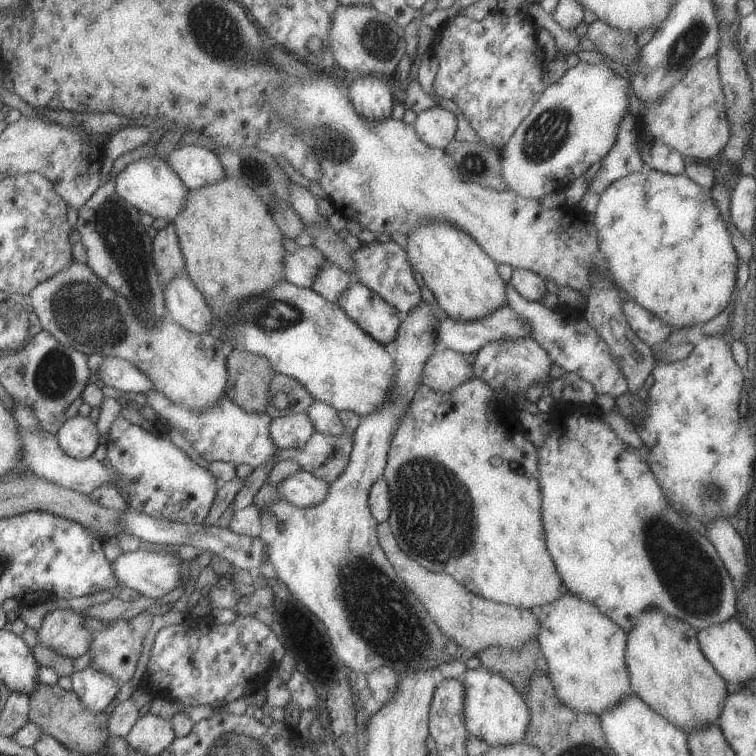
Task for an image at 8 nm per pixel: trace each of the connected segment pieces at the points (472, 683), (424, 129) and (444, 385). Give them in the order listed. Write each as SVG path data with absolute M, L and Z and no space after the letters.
M483 667L468 670L461 679L465 690L463 722L468 734L490 746L509 746L523 742L529 726L529 710L524 696L500 674L493 674Z
M438 105L418 112L411 125L421 142L441 150L454 140L453 135L457 130L455 115Z
M435 349L423 366L421 383L441 394L461 386L462 382L469 380L469 376L474 375L473 366L465 357L451 349Z

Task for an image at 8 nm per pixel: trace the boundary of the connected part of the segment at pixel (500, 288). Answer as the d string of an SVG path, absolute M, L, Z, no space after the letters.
M419 222L407 235L404 250L412 270L432 292L442 314L473 322L505 306L505 282L497 273L497 263L463 230L447 222Z

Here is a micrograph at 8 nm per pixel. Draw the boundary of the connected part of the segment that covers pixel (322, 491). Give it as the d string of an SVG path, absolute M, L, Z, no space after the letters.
M303 470L287 476L285 480L277 482L273 488L281 494L281 499L290 502L295 508L309 508L317 506L327 494L327 482L315 478Z

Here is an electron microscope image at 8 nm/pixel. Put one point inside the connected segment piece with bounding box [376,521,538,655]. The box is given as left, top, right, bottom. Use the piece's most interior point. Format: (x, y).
(474, 623)

